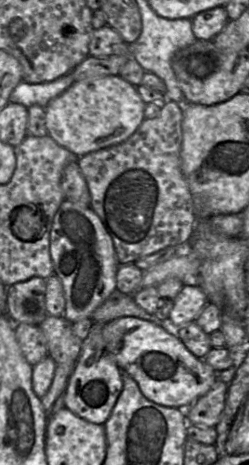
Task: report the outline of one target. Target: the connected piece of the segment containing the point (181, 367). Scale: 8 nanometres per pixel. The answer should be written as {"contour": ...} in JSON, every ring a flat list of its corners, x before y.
{"contour":[[121,317,105,323,102,335,106,352,123,373,130,375,150,401,180,410,190,407,218,380,218,373,194,356,180,340,162,327,136,317]]}

